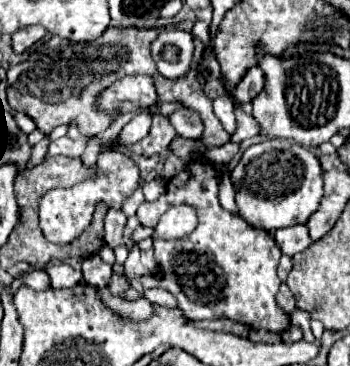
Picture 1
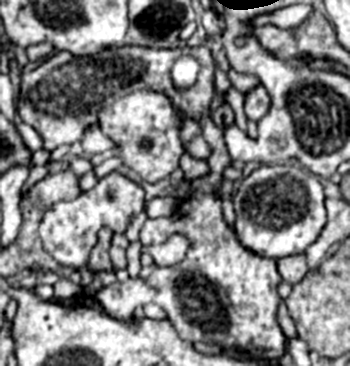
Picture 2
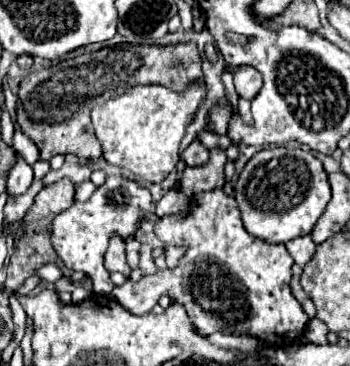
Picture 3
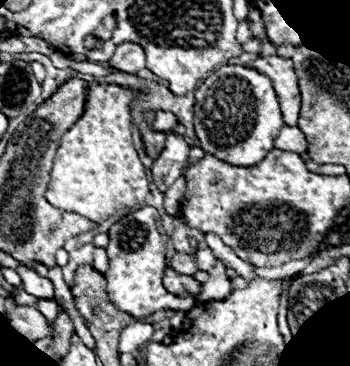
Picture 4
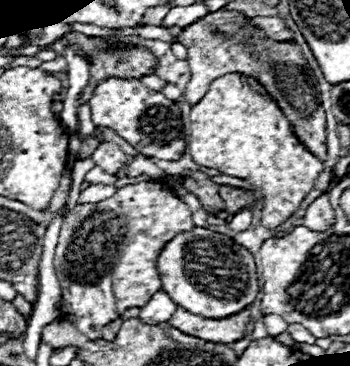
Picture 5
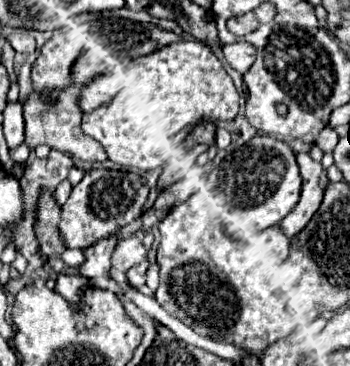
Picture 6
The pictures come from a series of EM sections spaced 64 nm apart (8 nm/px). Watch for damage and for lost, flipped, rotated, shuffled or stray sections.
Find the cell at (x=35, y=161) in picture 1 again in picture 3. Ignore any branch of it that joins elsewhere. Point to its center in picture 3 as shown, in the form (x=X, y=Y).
(x=15, y=209)

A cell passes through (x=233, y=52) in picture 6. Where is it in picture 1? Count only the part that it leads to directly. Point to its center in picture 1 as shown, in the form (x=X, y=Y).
(x=249, y=86)

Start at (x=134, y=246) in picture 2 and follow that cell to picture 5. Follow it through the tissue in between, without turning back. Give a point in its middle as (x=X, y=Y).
(x=96, y=175)

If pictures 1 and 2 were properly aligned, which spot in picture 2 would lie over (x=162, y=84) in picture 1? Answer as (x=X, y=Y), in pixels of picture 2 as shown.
(x=173, y=104)

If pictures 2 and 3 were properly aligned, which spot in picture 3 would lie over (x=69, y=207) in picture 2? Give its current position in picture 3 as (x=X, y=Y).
(x=76, y=212)

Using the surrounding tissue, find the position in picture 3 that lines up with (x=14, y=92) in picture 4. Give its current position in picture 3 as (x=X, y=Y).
(x=143, y=16)

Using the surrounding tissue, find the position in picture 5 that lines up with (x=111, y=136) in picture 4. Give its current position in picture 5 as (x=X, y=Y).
(x=259, y=159)

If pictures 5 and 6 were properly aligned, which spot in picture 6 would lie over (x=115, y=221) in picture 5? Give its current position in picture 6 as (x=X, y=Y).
(x=187, y=266)

